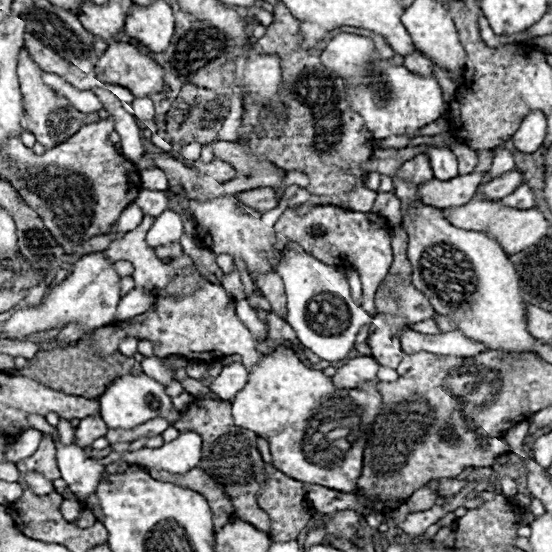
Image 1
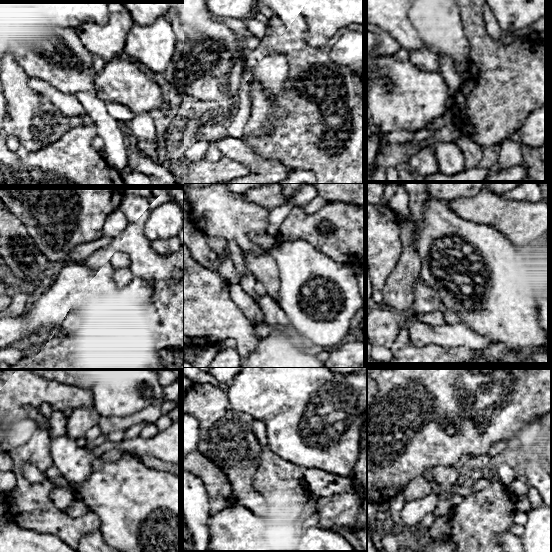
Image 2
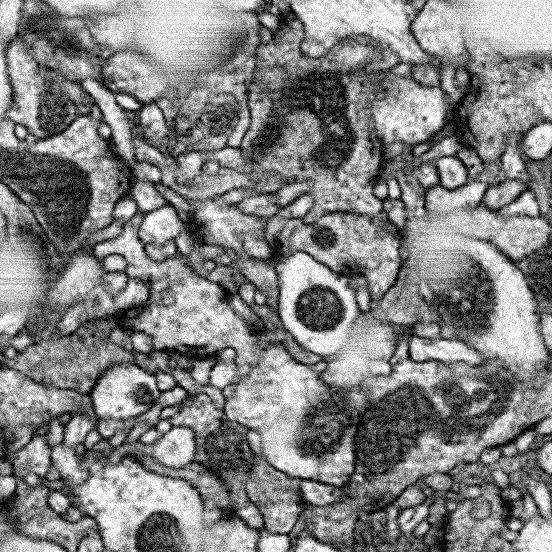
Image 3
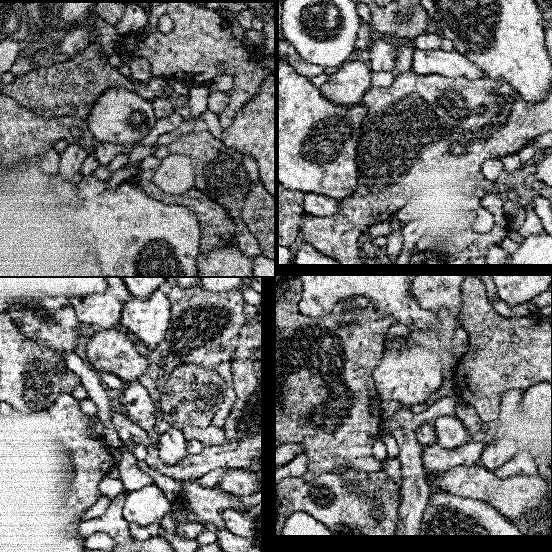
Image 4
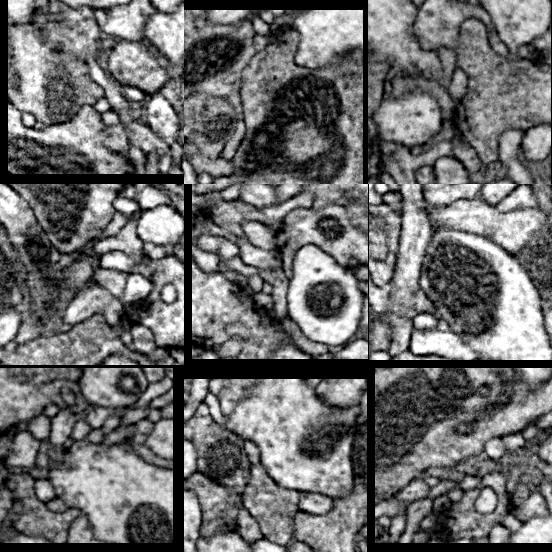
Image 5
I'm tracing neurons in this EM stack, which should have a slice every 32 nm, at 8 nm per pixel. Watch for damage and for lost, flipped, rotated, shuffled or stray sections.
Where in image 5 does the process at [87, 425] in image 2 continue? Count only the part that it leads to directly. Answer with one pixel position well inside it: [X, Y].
[62, 425]

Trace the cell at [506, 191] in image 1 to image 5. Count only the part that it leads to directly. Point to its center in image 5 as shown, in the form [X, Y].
[496, 187]

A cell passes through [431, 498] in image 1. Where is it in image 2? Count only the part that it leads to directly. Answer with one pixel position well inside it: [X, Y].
[421, 488]

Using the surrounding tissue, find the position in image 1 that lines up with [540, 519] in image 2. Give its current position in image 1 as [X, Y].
[543, 531]

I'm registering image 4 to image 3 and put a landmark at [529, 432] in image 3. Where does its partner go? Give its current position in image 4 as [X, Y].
[532, 144]

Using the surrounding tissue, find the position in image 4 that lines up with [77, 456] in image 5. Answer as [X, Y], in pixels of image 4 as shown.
[85, 193]

